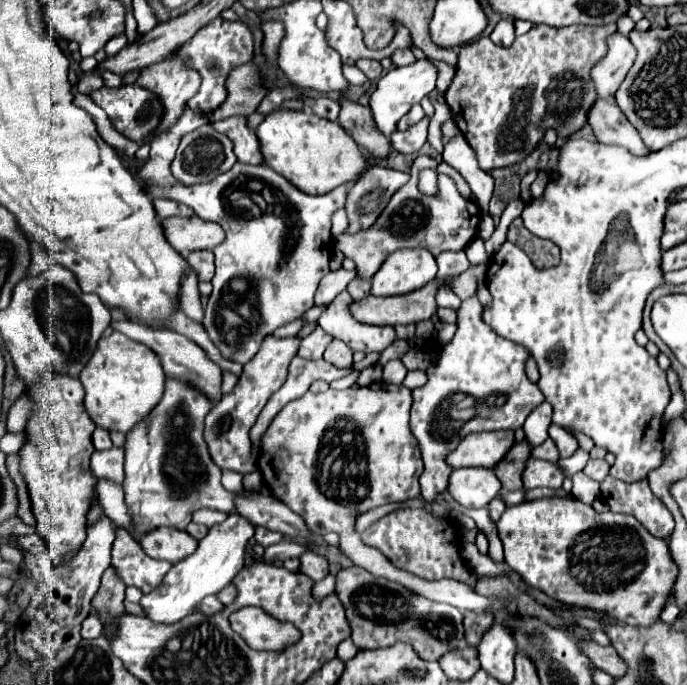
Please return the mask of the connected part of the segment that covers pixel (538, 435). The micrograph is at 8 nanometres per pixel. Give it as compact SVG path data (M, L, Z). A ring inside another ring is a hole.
M542 402L530 412L530 416L524 422L528 442L532 442L532 446L542 444L548 438L550 424L552 424L552 406L548 402Z

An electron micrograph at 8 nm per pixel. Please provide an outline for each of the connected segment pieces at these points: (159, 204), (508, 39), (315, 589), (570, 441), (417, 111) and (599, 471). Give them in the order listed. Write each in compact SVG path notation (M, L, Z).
M154 200L154 208L156 208L156 214L160 220L170 218L170 216L192 216L194 214L192 208L172 202L172 200Z
M502 18L498 22L498 26L494 28L494 32L490 34L490 40L498 46L504 46L508 48L512 42L514 42L514 24L510 18Z
M326 576L324 580L320 580L320 582L316 582L316 584L312 586L312 596L314 596L316 600L320 600L320 598L332 594L332 590L334 590L334 576Z
M556 424L550 426L550 438L556 442L556 446L560 450L560 458L572 456L578 448L578 442L574 440L574 436L566 434L566 430L560 430L560 426L556 426Z
M416 104L416 106L412 106L412 110L400 120L400 126L398 126L398 130L408 130L410 126L414 126L416 122L420 122L424 118L424 110L422 110L422 106L420 104Z
M588 460L586 468L584 468L584 474L598 482L602 482L608 476L608 472L610 472L610 464L606 460Z

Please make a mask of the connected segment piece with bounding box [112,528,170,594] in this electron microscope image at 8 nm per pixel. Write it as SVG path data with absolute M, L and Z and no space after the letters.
M126 530L116 532L112 546L112 566L118 570L118 576L126 586L136 586L144 594L152 592L162 582L164 574L170 570L168 562L148 558L140 544L130 538Z

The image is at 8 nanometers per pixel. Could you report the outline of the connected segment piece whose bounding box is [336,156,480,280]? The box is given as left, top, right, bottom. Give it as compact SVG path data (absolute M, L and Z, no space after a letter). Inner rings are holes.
M418 156L412 164L410 182L390 198L384 214L380 214L380 218L368 230L342 234L336 238L336 250L354 260L358 280L370 280L394 250L426 248L434 256L438 256L444 250L464 250L468 242L472 242L480 224L480 208L476 206L476 202L460 196L452 178L448 178L446 174L438 174L438 192L434 196L426 196L418 190L420 170L436 166L438 162L434 158Z

